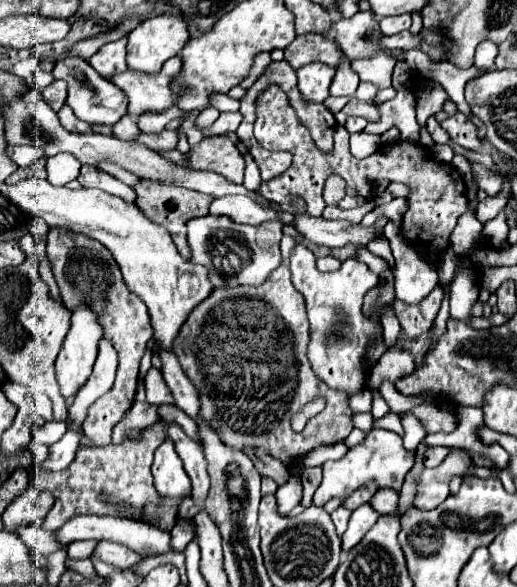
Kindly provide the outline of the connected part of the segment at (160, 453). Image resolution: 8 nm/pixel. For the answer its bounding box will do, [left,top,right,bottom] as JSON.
[152,439,190,497]

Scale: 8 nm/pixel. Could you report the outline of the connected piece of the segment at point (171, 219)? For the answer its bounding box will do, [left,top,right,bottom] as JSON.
[132,179,210,261]

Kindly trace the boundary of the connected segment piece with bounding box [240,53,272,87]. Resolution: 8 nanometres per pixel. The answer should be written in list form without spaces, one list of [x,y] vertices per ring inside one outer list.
[[[260,53],[260,55],[254,59],[254,65],[252,65],[252,71],[250,71],[250,75],[248,75],[248,77],[246,77],[246,79],[244,79],[240,85],[244,87],[244,83],[246,83],[250,77],[256,81],[256,79],[258,79],[258,75],[266,71],[266,67],[270,65],[270,61],[272,61],[272,59],[270,59],[270,53]]]

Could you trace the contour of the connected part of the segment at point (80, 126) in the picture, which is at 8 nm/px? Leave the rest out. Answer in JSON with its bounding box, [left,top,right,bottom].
[58,105,90,133]

